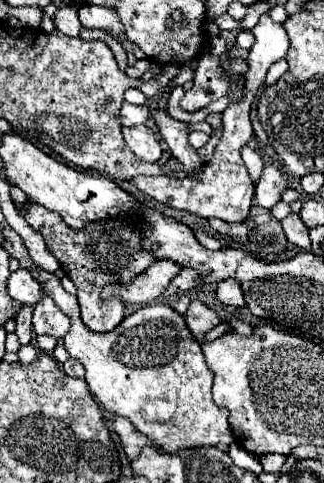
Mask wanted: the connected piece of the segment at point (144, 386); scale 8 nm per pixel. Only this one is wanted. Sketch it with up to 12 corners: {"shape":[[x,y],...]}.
{"shape":[[29,272],[71,320],[91,394],[169,454],[233,442],[213,372],[157,302],[89,332],[77,298]]}

